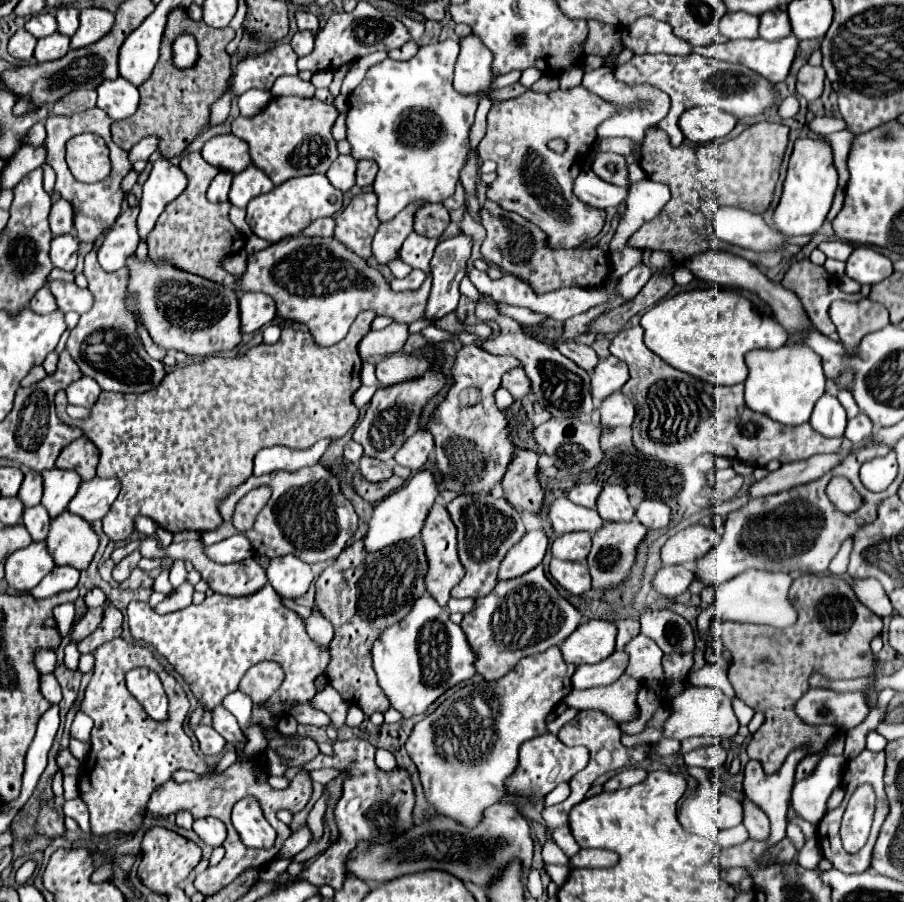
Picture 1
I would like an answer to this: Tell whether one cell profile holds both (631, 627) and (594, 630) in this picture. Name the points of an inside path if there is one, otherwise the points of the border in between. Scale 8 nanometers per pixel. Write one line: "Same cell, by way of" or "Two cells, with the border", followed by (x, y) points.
Two cells, with the border (614, 621), (614, 624), (617, 628), (615, 650)

